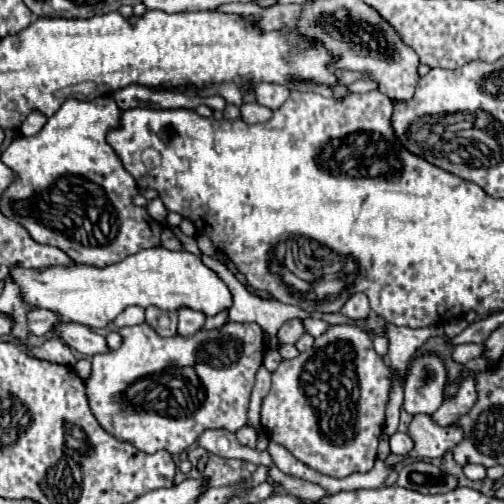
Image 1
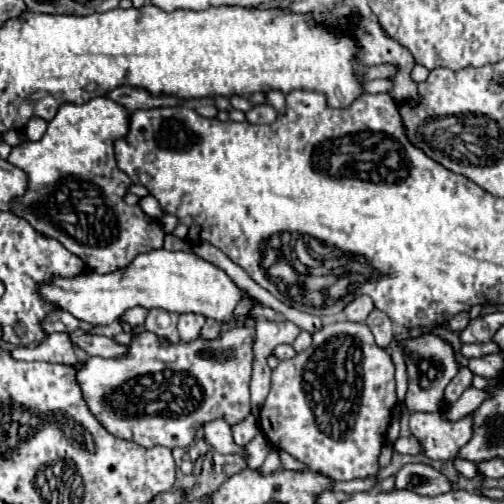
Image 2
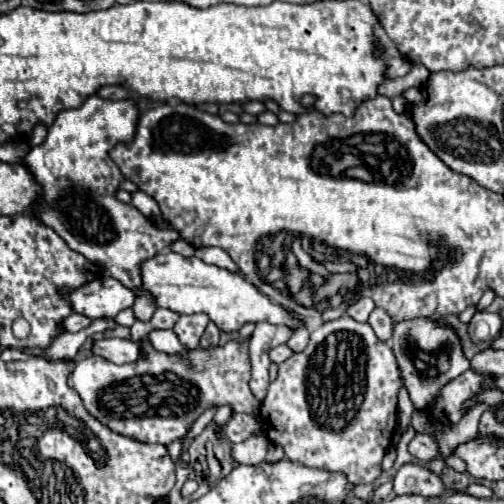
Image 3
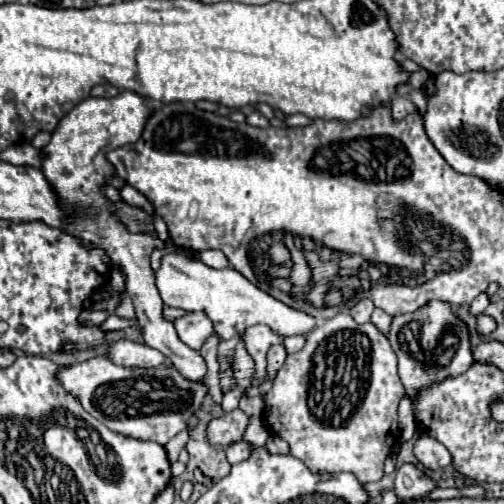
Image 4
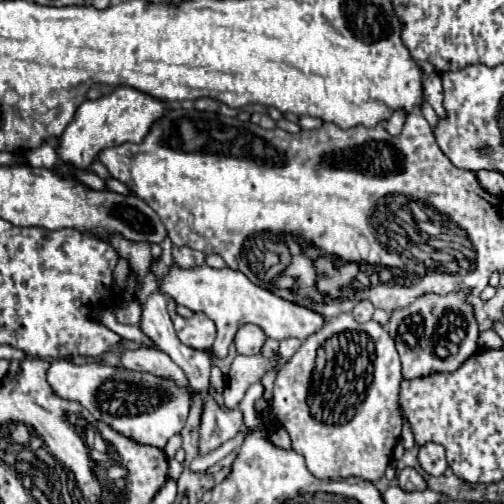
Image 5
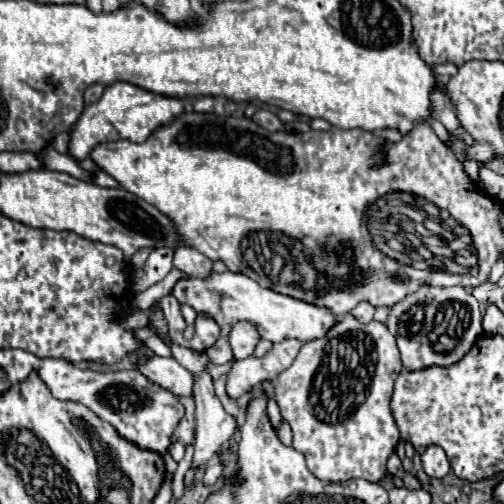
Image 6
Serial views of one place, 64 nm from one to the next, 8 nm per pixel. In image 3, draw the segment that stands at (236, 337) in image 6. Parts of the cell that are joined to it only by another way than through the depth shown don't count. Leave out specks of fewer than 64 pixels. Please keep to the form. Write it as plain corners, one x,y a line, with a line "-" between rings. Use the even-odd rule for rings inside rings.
268,322
256,324
250,340
248,340
248,352
252,362
252,378
250,388
258,400
264,400
266,388
268,388
268,352
274,346
286,344
292,336
292,330
286,326
274,326

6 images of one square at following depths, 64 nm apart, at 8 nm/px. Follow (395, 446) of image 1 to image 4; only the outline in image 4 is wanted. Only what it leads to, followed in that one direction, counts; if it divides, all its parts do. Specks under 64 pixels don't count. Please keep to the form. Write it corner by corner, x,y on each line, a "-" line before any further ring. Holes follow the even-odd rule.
420,436
416,440
414,454
416,454
418,462
428,470
440,470
440,468
446,468
452,464
450,452
438,440
434,440
430,436

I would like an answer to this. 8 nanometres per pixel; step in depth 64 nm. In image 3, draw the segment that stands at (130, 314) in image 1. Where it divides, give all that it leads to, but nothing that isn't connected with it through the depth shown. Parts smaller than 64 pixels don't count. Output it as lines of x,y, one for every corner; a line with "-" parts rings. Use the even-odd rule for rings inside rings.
140,292
140,296
136,296
136,304
132,306
136,319
142,322
152,320
154,312
156,312
156,304
152,304
152,296
144,296
144,292

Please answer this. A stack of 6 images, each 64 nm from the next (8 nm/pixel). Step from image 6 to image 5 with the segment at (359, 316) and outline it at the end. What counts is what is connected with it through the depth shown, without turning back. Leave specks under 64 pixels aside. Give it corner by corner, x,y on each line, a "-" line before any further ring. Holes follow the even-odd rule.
368,300
358,302
358,304
354,306
354,310
352,310
352,316
354,316
358,322
368,322
368,320
372,320
372,314
374,314
374,306
372,306
372,302
368,302

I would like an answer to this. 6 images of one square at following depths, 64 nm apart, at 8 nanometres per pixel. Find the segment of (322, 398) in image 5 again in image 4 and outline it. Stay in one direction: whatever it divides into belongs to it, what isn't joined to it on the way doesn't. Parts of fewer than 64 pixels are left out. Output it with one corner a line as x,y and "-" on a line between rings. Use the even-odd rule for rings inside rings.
340,312
314,328
306,336
300,352
290,354
280,368
270,392
264,396
264,422
272,434
280,434
290,444
290,454
300,458
316,474
352,472
362,484
384,476
384,460
390,456
398,438
398,402
404,396
396,354
388,338
372,324
356,324
350,314

